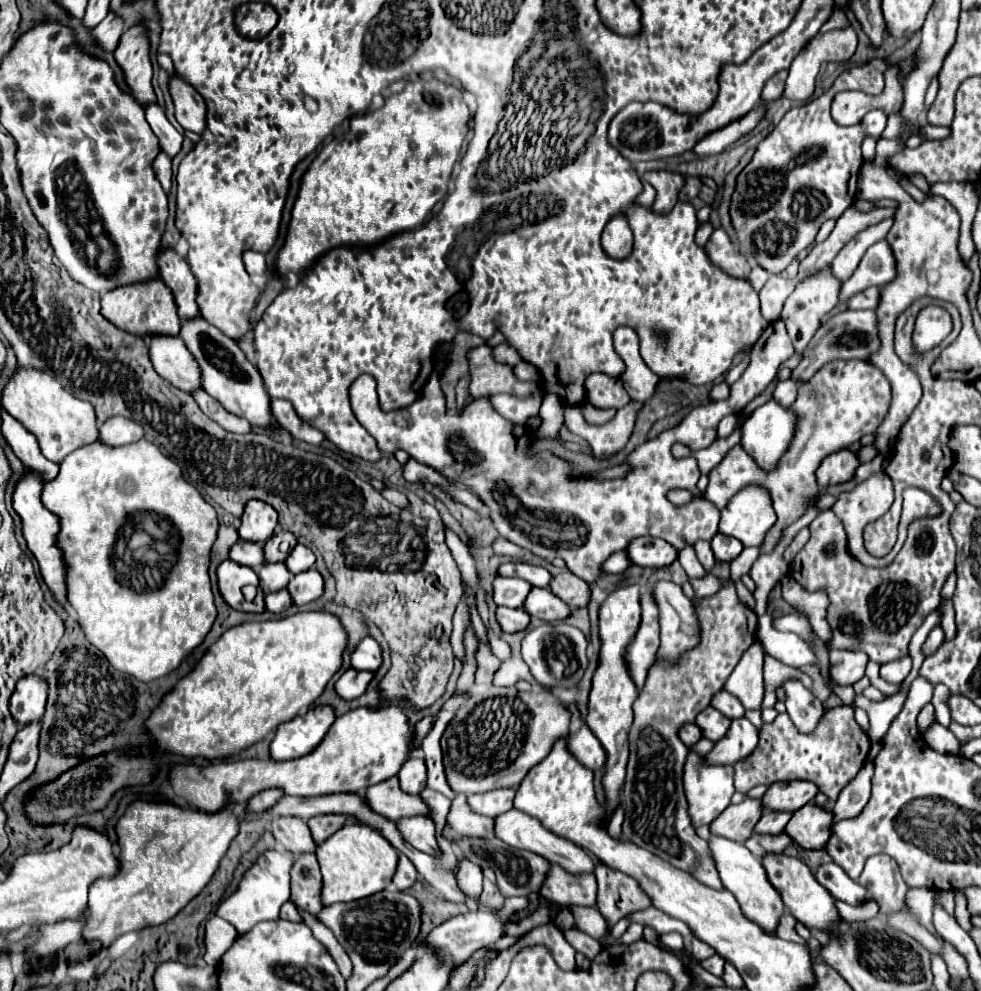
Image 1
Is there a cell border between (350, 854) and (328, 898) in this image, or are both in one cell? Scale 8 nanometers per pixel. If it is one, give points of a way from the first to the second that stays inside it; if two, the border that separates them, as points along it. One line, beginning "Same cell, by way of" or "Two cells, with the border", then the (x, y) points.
Same cell, by way of (342, 878)

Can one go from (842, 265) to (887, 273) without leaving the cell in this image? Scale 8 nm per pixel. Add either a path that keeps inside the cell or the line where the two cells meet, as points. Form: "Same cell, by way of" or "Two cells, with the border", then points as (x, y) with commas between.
Two cells, with the border (843, 282), (846, 282), (858, 268), (866, 251), (874, 243), (885, 240)

